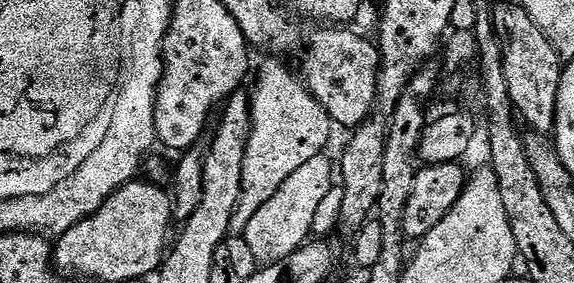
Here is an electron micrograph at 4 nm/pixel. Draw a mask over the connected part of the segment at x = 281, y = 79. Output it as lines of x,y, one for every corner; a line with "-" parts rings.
264,63
256,75
256,88
250,91
252,128
242,164
241,199
234,209
229,232
243,236
246,225
262,205
296,169
325,150
334,124
326,109
310,94
301,76
280,63

